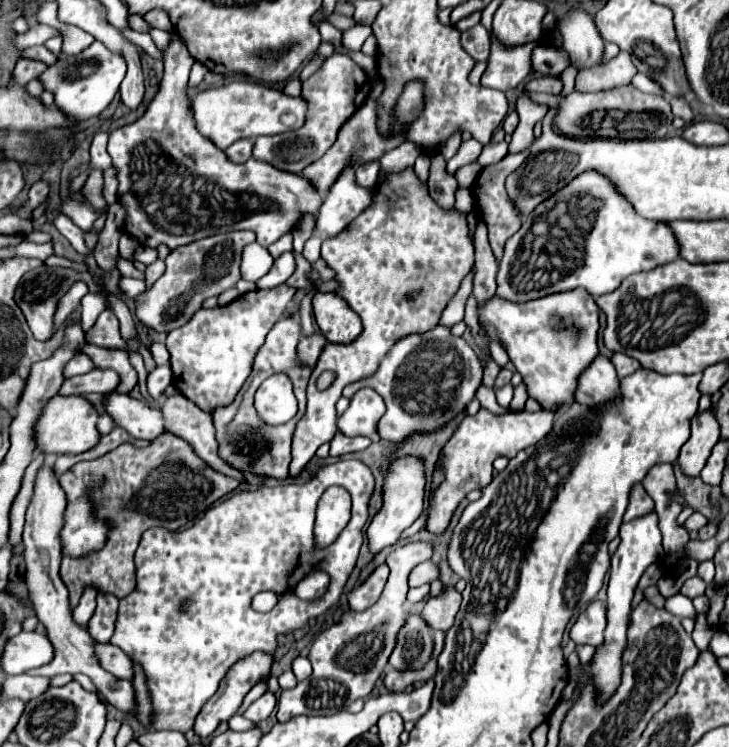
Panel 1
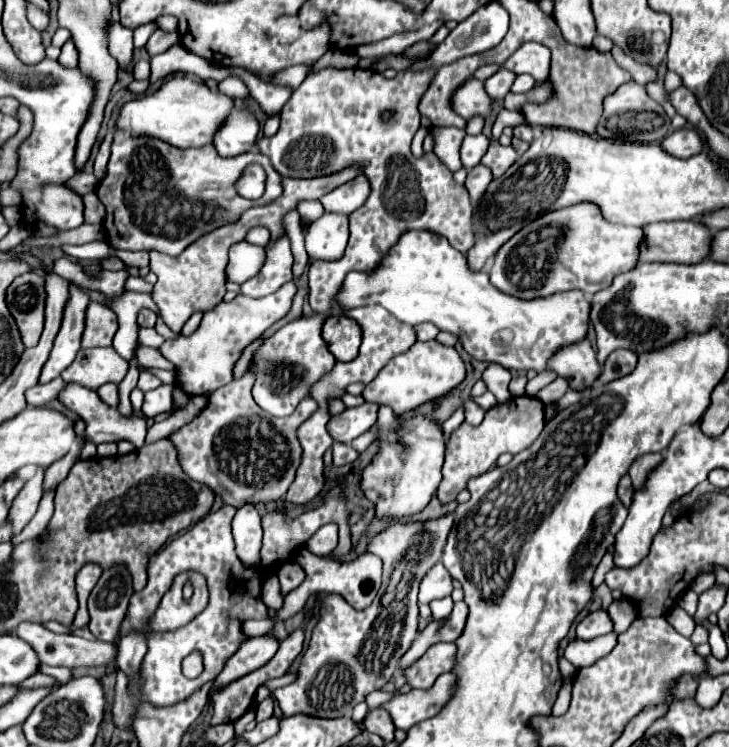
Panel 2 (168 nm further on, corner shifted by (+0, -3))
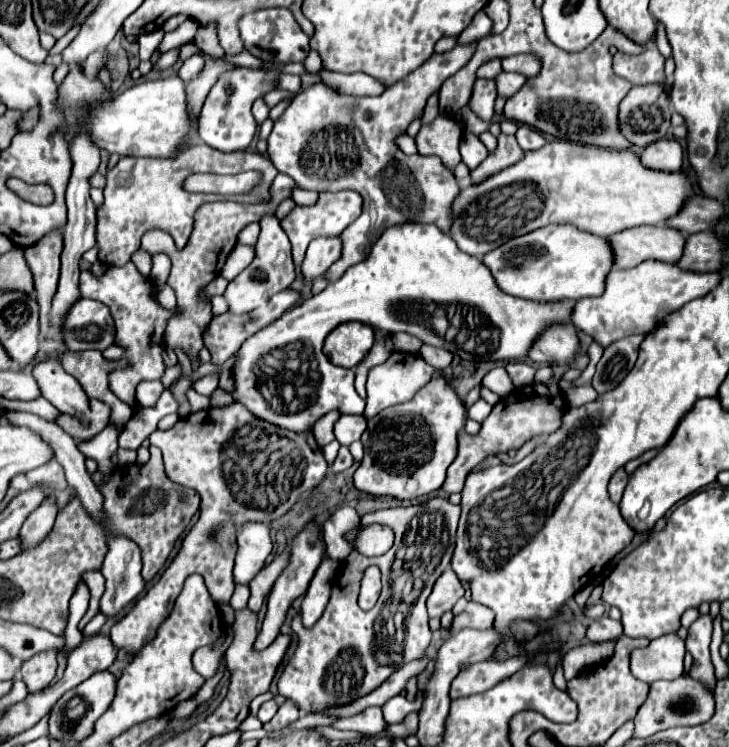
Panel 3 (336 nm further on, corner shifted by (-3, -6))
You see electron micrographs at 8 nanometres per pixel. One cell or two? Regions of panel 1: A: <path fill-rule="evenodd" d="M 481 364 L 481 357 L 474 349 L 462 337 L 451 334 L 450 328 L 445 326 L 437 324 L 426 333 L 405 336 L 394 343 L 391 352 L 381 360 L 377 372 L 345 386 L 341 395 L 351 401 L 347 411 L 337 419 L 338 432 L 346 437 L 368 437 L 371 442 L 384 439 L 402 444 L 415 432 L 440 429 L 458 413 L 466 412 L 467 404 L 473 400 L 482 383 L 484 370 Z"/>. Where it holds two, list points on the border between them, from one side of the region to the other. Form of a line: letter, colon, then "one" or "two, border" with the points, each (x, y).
A: two, border (350, 399), (362, 387), (370, 387), (380, 396), (385, 405), (377, 424), (380, 438)

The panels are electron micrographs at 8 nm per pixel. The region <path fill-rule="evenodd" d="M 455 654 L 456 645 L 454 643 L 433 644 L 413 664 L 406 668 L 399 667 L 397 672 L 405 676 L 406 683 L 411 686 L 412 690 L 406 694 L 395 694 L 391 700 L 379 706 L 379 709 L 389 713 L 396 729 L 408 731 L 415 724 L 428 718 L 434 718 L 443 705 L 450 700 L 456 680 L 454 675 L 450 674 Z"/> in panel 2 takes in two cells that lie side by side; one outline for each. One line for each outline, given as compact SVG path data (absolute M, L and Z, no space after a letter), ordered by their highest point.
M454 643L433 644L413 664L406 668L399 667L398 673L405 676L411 689L428 690L437 677L450 673L454 665L456 645Z
M441 674L428 690L412 689L406 694L395 694L379 709L389 713L396 729L408 731L415 724L434 718L440 712L452 696L455 680L453 674Z

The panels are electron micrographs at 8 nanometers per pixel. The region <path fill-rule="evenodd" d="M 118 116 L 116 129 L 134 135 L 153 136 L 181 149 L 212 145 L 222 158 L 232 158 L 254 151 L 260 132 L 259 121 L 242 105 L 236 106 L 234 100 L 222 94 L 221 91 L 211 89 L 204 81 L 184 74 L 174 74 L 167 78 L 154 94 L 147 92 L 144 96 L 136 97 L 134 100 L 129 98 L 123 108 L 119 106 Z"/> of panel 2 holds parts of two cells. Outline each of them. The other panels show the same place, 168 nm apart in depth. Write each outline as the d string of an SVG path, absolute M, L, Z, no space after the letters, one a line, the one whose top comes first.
M174 74L166 79L164 84L154 94L147 92L144 96L136 99L128 99L127 104L119 106L119 118L116 120L116 129L127 131L134 135L148 135L164 140L177 148L202 148L206 145L213 145L216 139L216 132L225 125L235 108L234 100L225 96L221 91L211 89L204 81L184 74Z
M242 105L232 109L232 115L216 132L213 145L222 158L232 158L254 151L260 123L255 116L248 113Z

